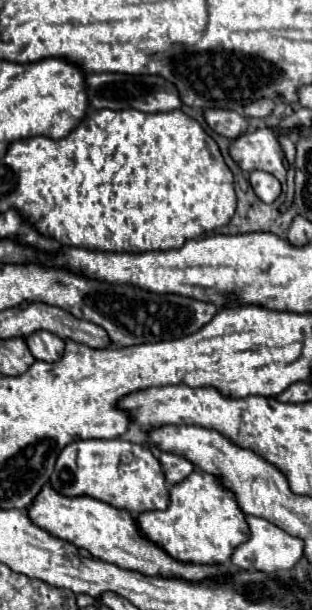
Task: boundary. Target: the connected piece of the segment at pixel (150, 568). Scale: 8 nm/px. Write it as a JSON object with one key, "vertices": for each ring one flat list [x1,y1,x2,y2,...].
{"vertices":[[44,484,44,488,38,492,38,496,28,506,28,518,32,524,40,526,42,530,48,530,54,538,66,540,74,544,76,548,88,550,94,558,100,558,104,562,116,562,116,566,124,566,126,570,140,570,142,574,164,574,172,578,184,578,190,582,204,580,210,576,220,576,226,572,224,566,196,566,196,564,182,564,174,558,170,558,162,548,148,542,130,512,118,510,106,502,100,502,90,496,64,496,56,492,50,484]]}

